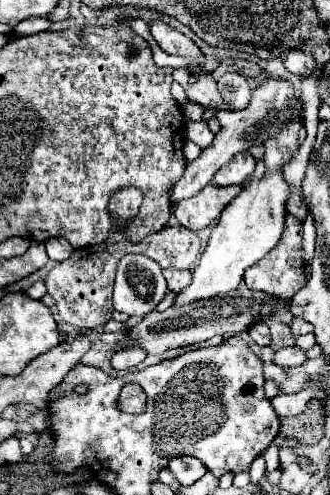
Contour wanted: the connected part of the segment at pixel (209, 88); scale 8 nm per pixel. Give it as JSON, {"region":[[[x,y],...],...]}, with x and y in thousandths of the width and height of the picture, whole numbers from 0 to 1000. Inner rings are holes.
{"region":[[[630,147],[600,152],[600,168],[588,168],[576,180],[564,180],[564,192],[618,216],[655,216],[655,220],[679,220],[679,224],[697,220],[685,208],[673,208],[655,168],[642,164],[642,156]]]}

